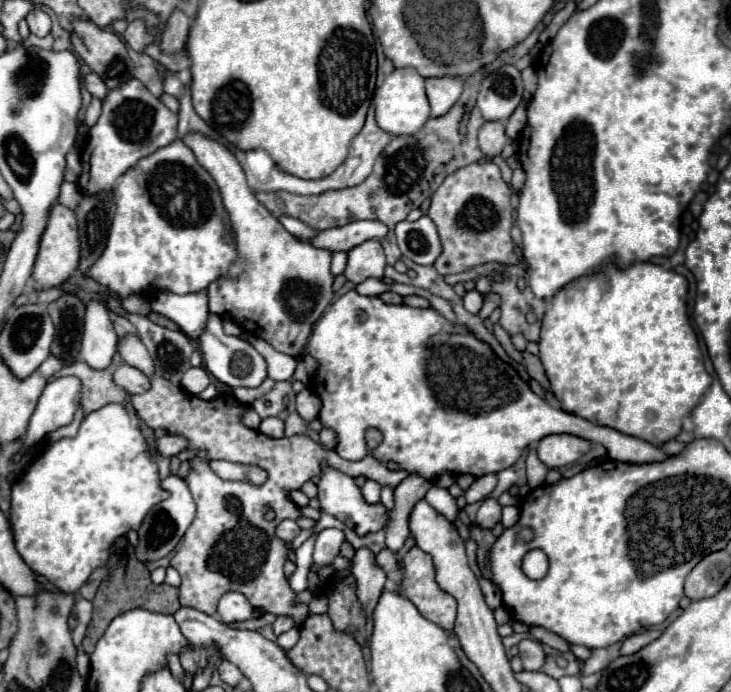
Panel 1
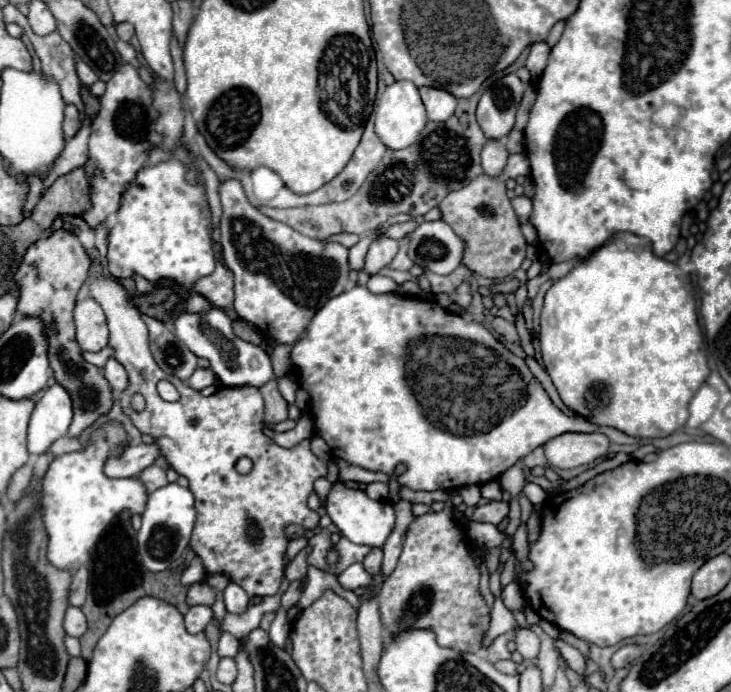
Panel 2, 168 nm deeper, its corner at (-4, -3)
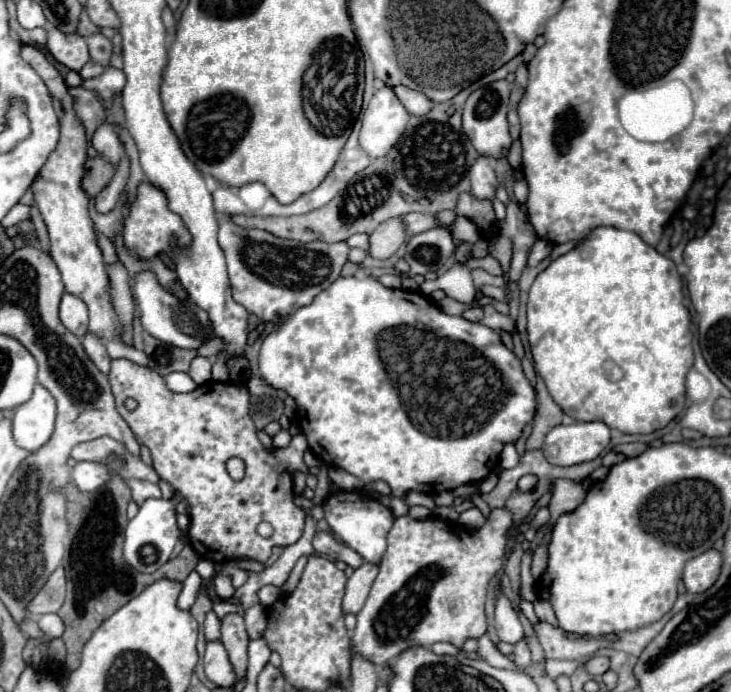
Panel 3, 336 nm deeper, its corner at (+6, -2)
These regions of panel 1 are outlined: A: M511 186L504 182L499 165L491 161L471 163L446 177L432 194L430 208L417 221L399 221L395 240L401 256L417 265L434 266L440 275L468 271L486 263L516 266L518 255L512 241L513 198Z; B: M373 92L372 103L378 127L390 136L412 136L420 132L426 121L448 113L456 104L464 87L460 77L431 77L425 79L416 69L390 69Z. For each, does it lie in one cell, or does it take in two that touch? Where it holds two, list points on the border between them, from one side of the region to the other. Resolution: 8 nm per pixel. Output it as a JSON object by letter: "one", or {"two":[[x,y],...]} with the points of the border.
{"A":{"two":[[427,213],[427,216],[437,229],[442,246],[442,251],[435,259],[433,265]]},"B":{"two":[[425,79],[424,95],[427,99],[429,115],[431,117]]}}

